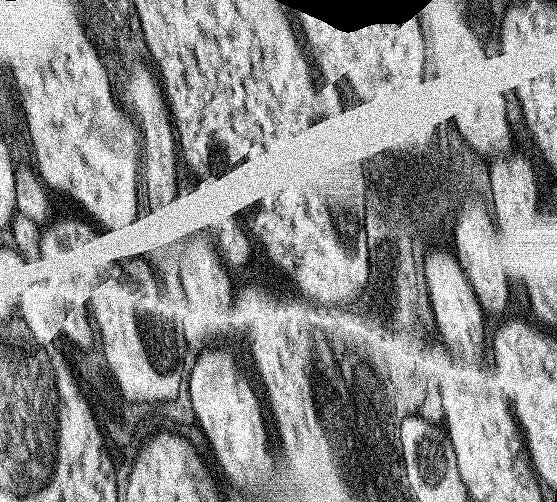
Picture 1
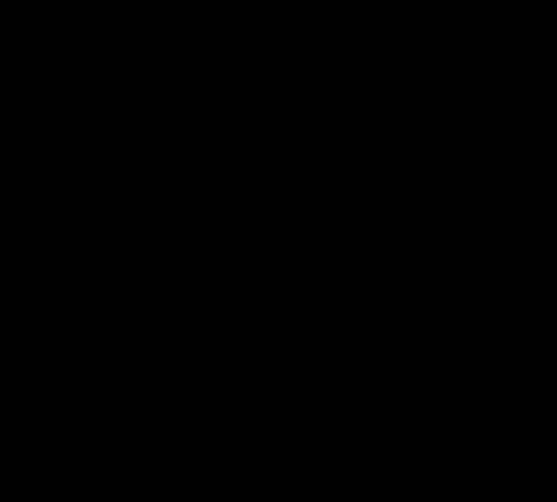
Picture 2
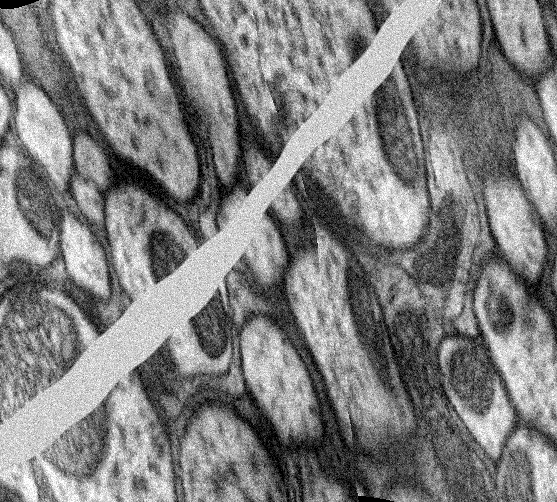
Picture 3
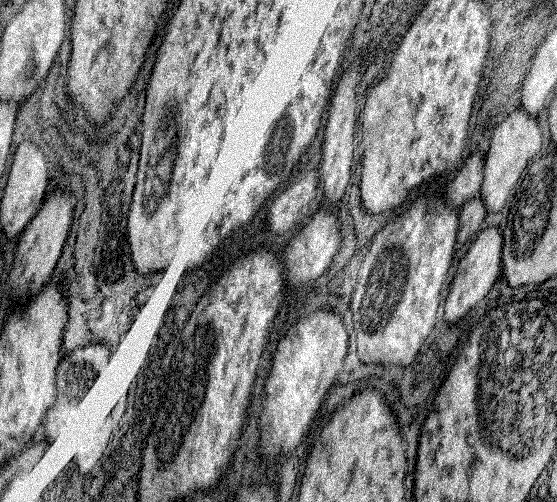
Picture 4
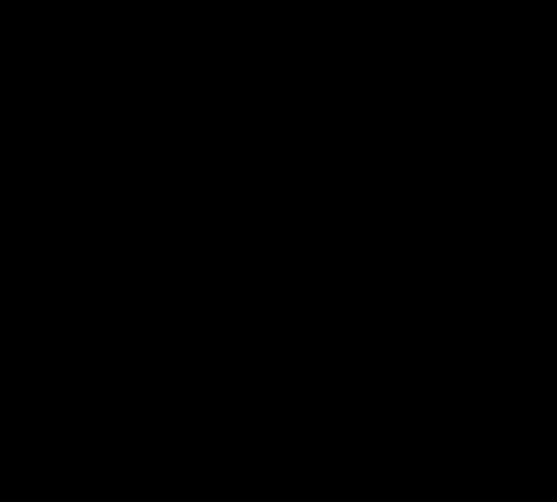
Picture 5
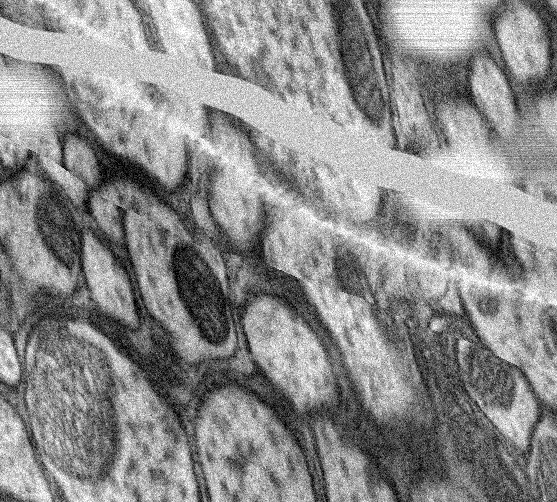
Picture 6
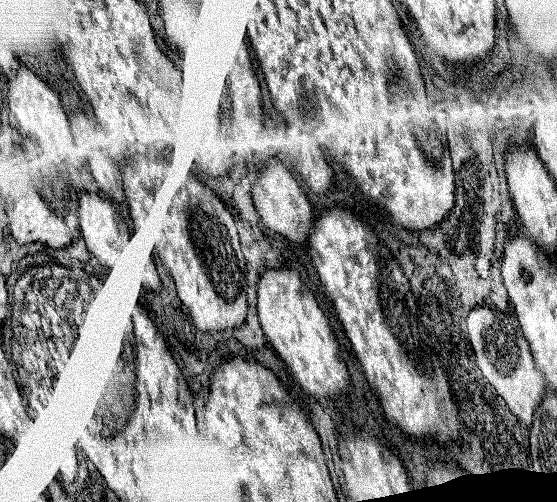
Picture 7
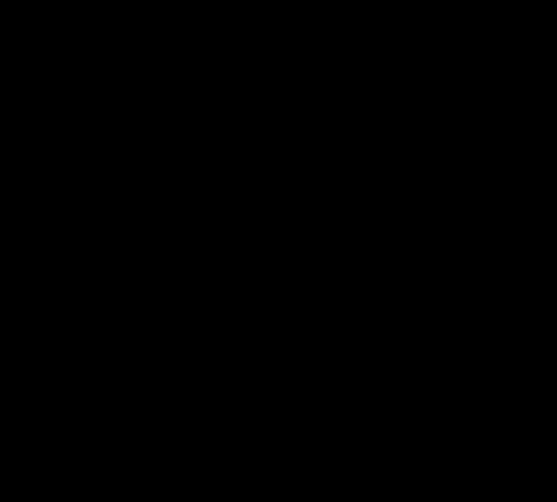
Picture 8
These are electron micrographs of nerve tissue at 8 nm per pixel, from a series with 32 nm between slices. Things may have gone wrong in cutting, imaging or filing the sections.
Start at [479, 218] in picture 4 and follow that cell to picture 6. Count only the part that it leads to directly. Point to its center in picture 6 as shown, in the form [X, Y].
[110, 219]

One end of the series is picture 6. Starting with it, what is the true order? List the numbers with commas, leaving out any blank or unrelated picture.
6, 3, 7, 1, 4

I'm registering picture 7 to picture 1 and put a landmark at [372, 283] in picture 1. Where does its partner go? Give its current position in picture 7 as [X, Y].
[460, 206]

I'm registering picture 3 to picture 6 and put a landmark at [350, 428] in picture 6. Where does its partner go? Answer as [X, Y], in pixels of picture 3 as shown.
[333, 461]

